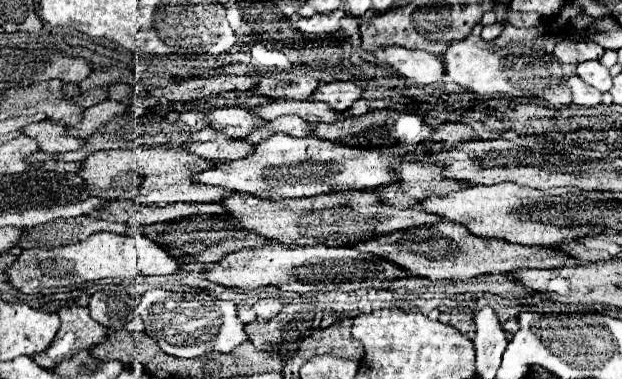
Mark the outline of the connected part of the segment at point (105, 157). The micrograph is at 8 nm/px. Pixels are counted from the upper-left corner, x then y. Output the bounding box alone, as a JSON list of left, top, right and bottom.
[81,149,231,207]

